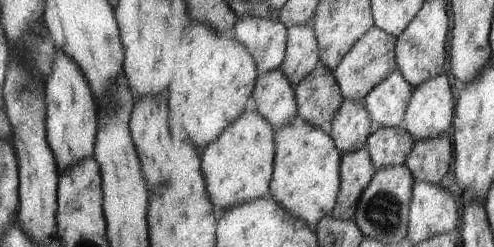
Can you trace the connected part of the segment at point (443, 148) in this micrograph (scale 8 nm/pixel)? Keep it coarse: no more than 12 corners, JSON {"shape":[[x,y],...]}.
{"shape":[[449,133],[417,141],[406,162],[417,183],[441,185],[453,164]]}

